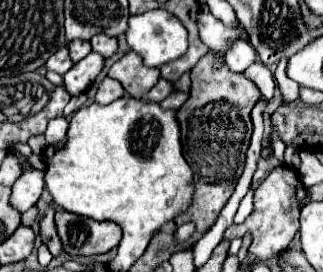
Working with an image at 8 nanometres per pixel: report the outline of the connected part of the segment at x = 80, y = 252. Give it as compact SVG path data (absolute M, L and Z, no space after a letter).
M57 208L55 224L63 250L71 256L95 256L115 248L121 240L121 230L115 222L91 222Z

